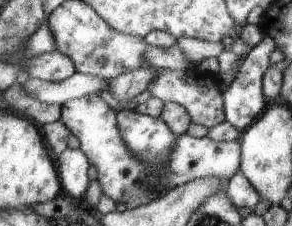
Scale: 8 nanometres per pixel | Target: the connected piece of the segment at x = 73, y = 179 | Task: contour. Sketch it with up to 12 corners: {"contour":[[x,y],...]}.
{"contour":[[67,148],[59,156],[65,191],[84,201],[90,186],[88,156]]}

